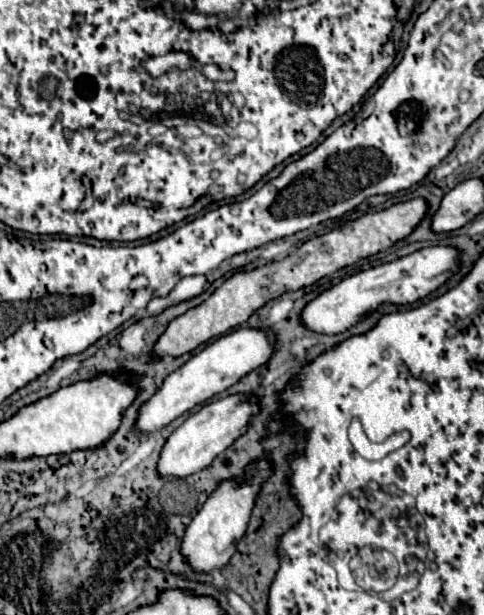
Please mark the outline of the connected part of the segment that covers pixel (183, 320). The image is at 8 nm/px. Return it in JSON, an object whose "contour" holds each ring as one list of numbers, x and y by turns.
{"contour":[[413,198,407,202,393,204,385,210,365,214,353,222,343,224,341,228,335,228,323,236,315,236,307,240,303,246,299,246,297,252,289,254,285,260,265,264,261,268,249,270,249,272,237,272,229,280,223,282,221,288,217,288,203,304,187,310,179,318,175,318,167,330,161,334,161,338,155,342,151,350,151,358,159,360,165,356,179,358,183,354,193,352,197,346,213,340,215,336,223,336,229,330,245,324,249,316,267,304,273,298,279,298,287,290,299,290,303,286,311,286,319,278,333,274,359,258,367,258,371,254,377,254,381,250,391,248,395,242,405,238,413,232,413,228,419,224,419,220,427,212,427,202,423,198]]}

